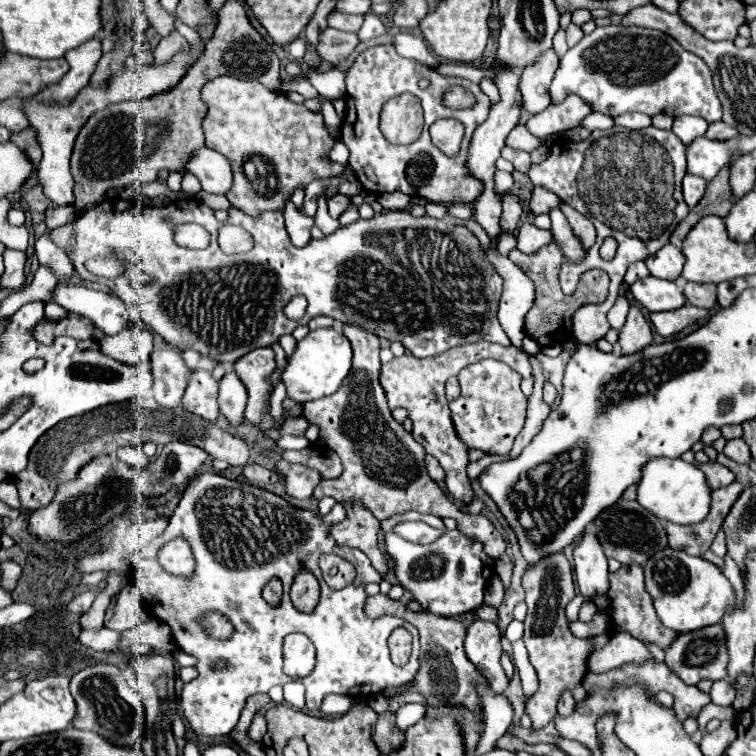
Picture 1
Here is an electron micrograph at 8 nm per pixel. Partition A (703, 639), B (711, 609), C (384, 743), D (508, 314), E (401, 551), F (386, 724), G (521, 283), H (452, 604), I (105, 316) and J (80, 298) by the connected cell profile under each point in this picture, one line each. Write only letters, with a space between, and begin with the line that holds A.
A
B
C F
D G
E H
I J

